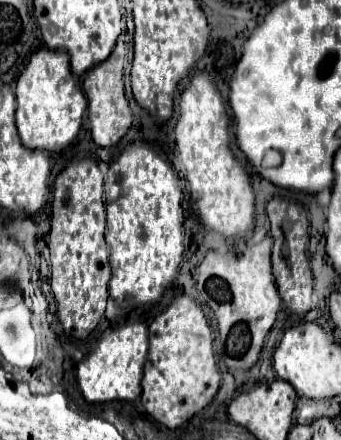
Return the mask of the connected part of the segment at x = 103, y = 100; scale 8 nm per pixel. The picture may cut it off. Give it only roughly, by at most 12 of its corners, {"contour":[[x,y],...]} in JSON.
{"contour":[[127,46],[83,78],[91,136],[117,144],[133,122],[125,98]]}

